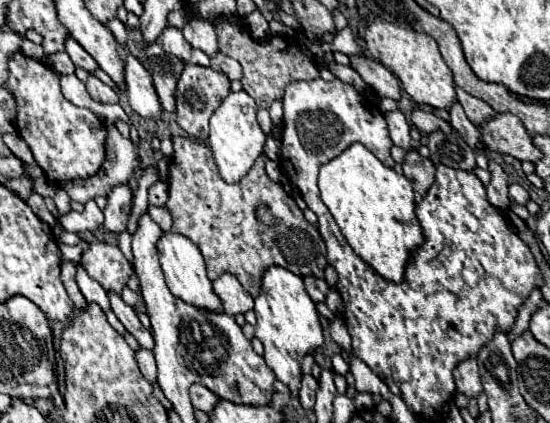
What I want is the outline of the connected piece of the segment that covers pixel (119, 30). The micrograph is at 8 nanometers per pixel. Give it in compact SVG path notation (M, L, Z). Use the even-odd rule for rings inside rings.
M115 19L115 21L111 21L107 27L109 27L109 31L113 33L113 37L117 39L117 43L125 45L125 41L127 41L127 29L125 29L125 25Z

